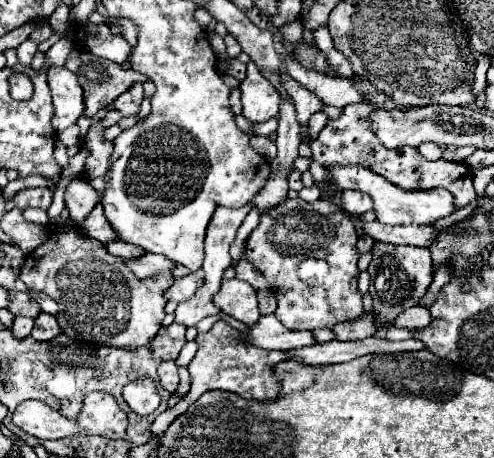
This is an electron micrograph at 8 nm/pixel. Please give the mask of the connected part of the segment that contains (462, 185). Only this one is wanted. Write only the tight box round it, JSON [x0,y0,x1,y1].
[310,104,476,208]

